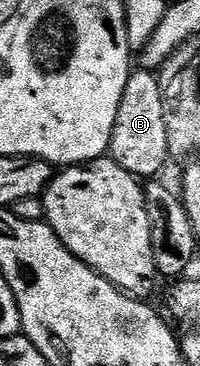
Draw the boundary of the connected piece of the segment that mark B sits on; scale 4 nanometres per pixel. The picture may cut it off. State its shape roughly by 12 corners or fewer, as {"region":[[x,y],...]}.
{"region":[[134,70],[109,159],[154,178],[171,159],[163,81]]}

